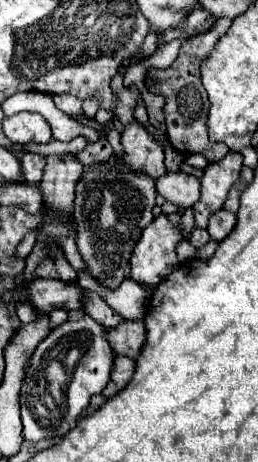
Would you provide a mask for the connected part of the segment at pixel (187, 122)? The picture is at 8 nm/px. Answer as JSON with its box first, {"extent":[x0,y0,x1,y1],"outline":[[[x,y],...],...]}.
{"extent":[144,24,228,162],"outline":[[[214,24],[210,30],[200,32],[188,40],[182,42],[182,48],[178,52],[178,58],[174,60],[172,66],[168,68],[148,68],[146,72],[146,80],[144,86],[150,88],[152,94],[162,94],[166,104],[164,104],[164,114],[166,118],[170,118],[172,114],[176,114],[176,134],[168,134],[170,144],[182,152],[182,154],[194,154],[200,152],[208,158],[208,162],[216,162],[220,158],[226,156],[228,148],[222,142],[210,142],[208,136],[208,96],[206,96],[206,88],[200,80],[200,62],[208,56],[208,52],[214,48],[214,44],[218,42],[218,38],[228,30],[228,26],[218,26]]]}

